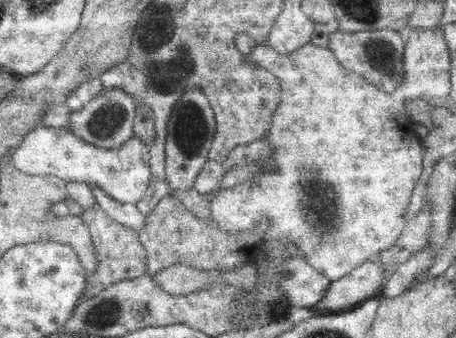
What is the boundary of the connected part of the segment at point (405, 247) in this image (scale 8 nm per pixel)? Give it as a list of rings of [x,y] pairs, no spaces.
[[[429,209],[418,211],[403,228],[394,245],[399,246],[400,251],[405,251],[407,257],[419,253],[428,243],[427,237],[429,237],[431,223],[433,218]]]

